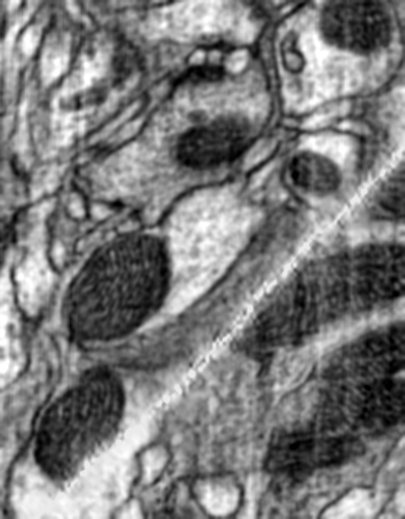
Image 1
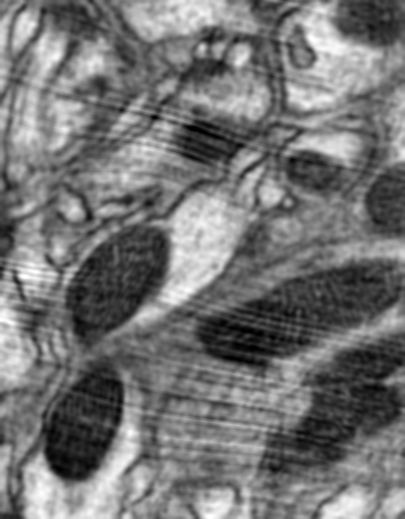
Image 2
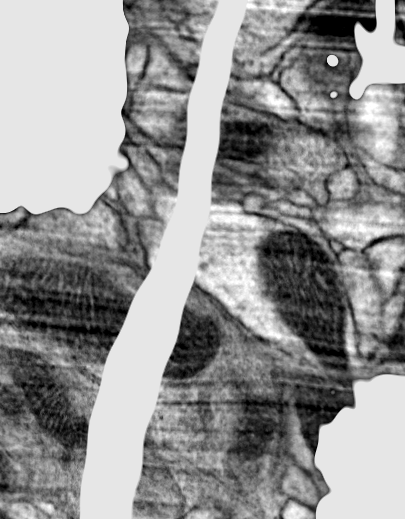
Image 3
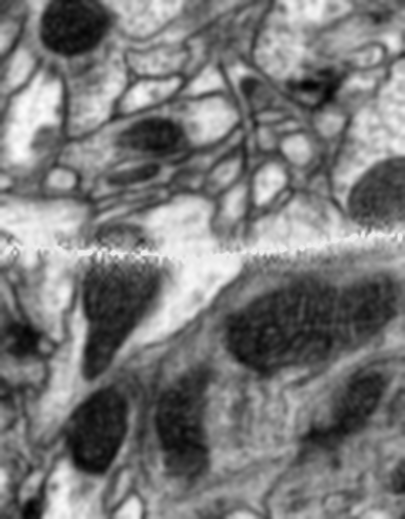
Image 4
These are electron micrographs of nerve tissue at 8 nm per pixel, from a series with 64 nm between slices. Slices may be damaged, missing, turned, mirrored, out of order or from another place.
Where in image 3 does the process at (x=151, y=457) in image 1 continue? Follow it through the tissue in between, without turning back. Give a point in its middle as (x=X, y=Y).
(x=294, y=482)

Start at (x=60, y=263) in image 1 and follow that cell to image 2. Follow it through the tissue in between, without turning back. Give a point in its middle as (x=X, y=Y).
(x=58, y=248)

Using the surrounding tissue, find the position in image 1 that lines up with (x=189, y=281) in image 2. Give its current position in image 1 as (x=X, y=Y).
(x=190, y=289)

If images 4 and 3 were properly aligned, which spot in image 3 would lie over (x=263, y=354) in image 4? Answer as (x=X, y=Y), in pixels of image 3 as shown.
(x=181, y=363)

